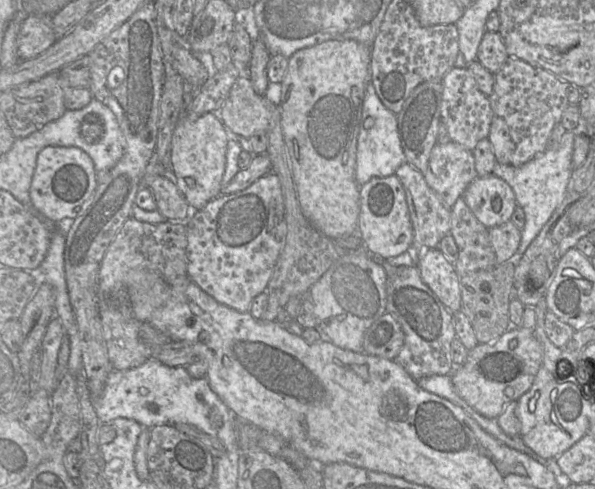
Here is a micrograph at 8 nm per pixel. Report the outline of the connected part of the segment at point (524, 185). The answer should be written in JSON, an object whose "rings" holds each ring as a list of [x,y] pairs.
{"rings":[[[567,131],[561,138],[557,149],[546,149],[521,166],[496,163],[493,174],[505,180],[513,189],[517,205],[525,213],[525,226],[521,231],[521,241],[516,252],[518,262],[530,243],[549,221],[555,209],[562,203],[572,174],[572,155],[575,132]]]}

